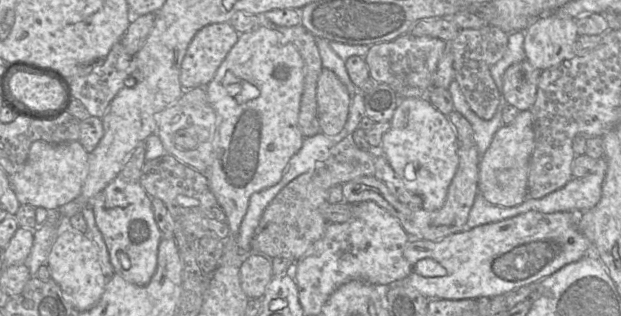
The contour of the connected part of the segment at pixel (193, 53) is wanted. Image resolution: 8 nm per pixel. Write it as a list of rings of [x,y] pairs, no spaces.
[[[229,22],[201,28],[189,43],[181,63],[180,83],[183,89],[206,87],[239,35]]]

